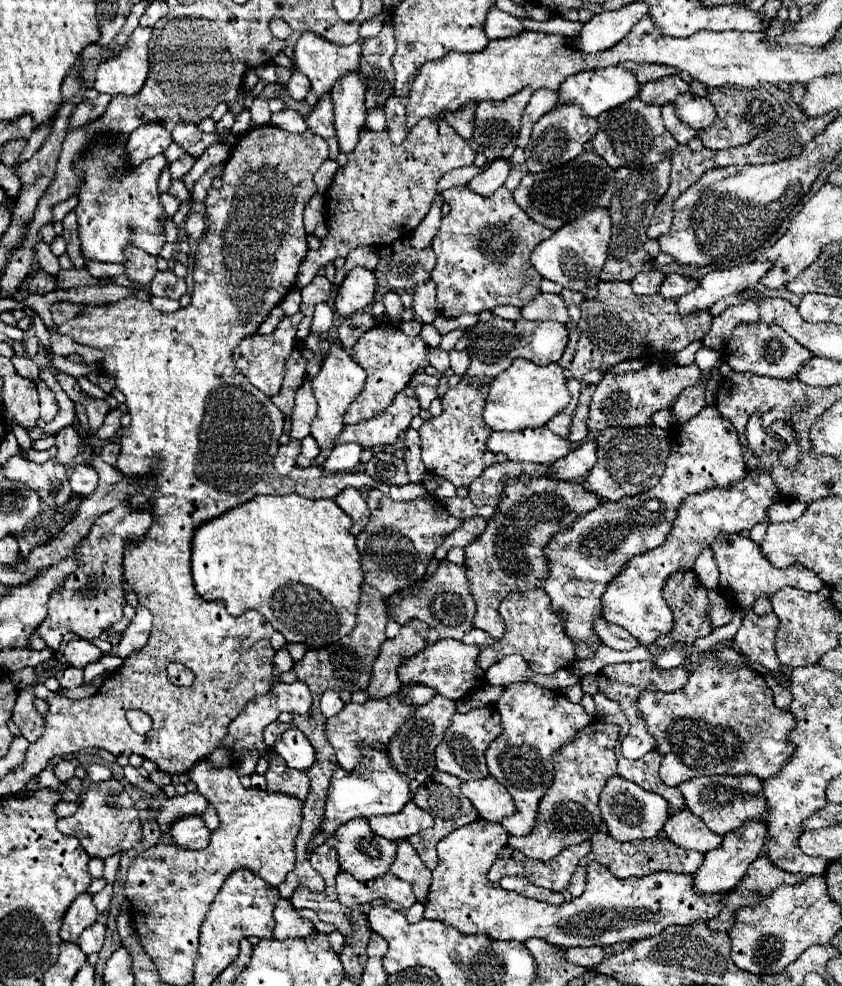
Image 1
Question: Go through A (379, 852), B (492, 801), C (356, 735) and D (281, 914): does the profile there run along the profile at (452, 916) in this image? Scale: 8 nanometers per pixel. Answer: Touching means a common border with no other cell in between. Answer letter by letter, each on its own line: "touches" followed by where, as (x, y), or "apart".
A: apart
B: touches (489, 821)
C: apart
D: apart

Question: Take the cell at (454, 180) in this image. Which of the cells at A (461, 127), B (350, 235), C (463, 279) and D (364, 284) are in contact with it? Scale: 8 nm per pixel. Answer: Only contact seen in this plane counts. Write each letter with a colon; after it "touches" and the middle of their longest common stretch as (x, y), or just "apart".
A: apart
B: touches (449, 171)
C: touches (452, 187)
D: apart

